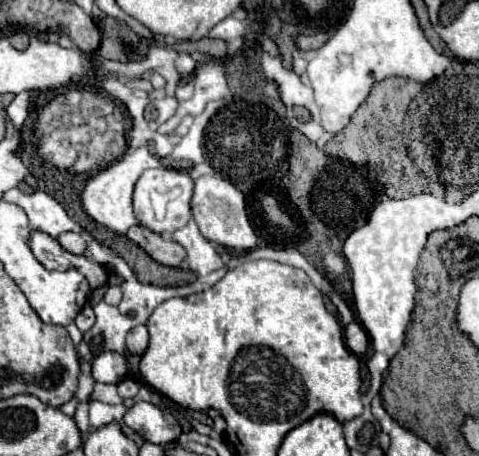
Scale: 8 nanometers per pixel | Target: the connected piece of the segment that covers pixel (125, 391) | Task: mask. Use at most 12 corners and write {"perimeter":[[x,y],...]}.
{"perimeter":[[123,379],[119,395],[123,399],[135,397],[139,383],[133,379]]}

